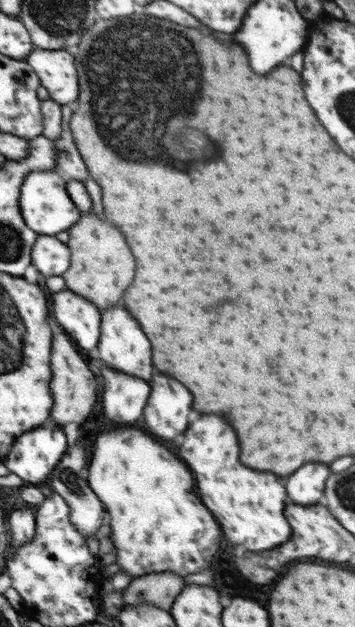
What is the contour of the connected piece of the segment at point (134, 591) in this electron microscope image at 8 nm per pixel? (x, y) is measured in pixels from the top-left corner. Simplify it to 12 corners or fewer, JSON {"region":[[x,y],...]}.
{"region":[[176,572],[140,576],[126,606],[150,602],[171,610],[185,587]]}

